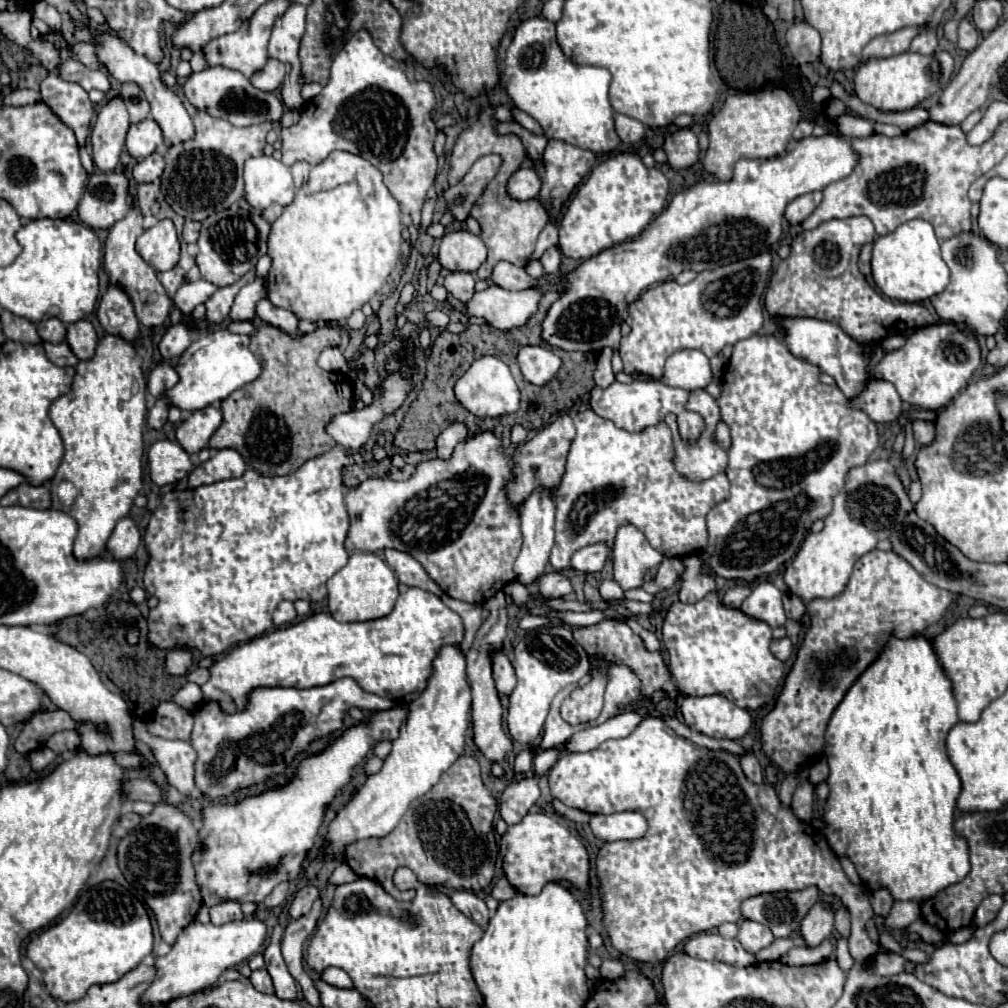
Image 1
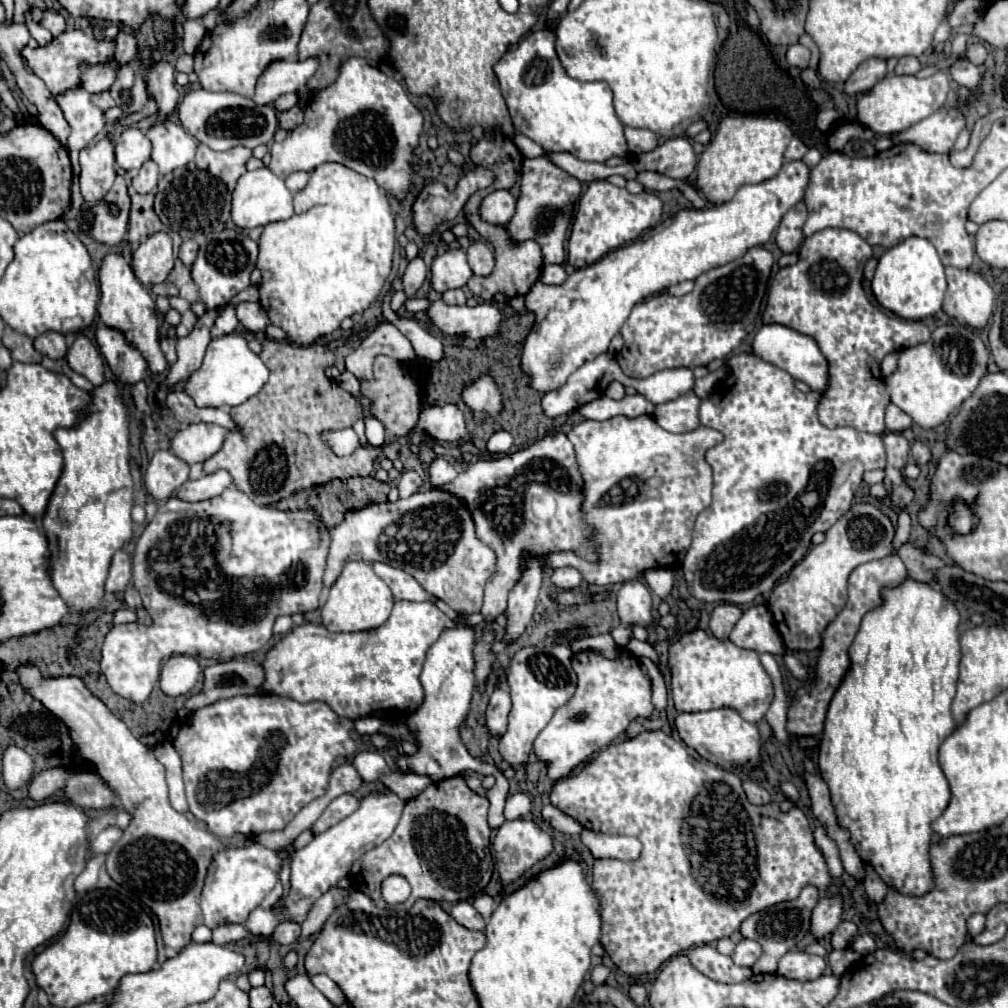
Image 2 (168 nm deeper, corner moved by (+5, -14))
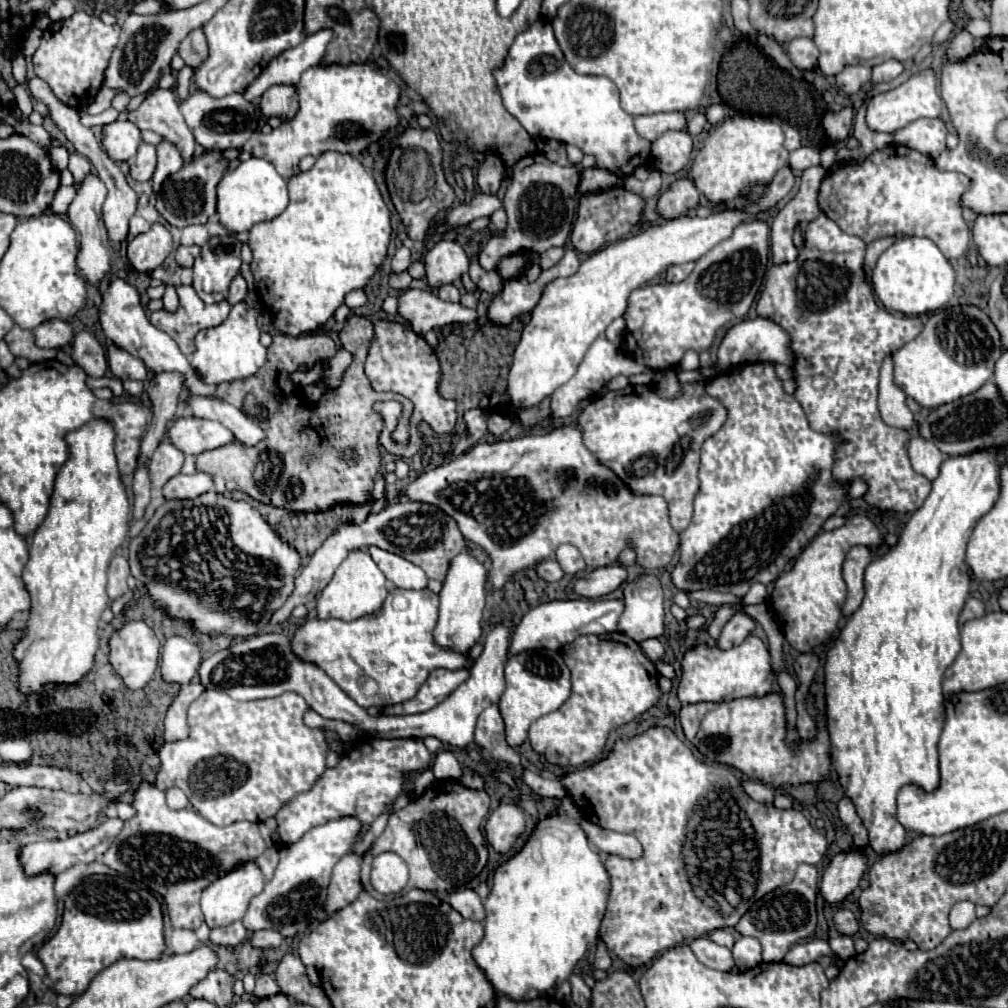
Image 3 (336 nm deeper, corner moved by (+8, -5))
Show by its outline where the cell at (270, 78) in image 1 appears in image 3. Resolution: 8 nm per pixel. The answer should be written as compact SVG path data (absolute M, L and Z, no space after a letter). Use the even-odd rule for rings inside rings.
M328 28L308 34L304 42L300 42L300 46L276 56L264 68L264 74L260 74L260 78L256 78L252 86L248 86L248 90L244 92L244 98L250 102L258 100L264 94L264 90L268 90L274 84L288 84L288 86L298 84L300 74L304 70L320 64L330 40L332 40L332 30Z

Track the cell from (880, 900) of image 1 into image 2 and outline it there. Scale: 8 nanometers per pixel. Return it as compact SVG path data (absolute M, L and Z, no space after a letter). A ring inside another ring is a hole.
M865 865L865 881L863 881L863 885L865 885L865 893L867 893L867 897L871 901L881 903L885 899L887 885L879 879L879 875L875 875L875 871L873 871L871 865Z

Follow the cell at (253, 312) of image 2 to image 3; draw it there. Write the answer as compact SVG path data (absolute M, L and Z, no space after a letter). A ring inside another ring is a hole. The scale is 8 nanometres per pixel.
M238 274L232 284L230 284L230 294L228 294L228 302L230 304L236 304L236 302L242 302L246 296L246 280L242 274Z

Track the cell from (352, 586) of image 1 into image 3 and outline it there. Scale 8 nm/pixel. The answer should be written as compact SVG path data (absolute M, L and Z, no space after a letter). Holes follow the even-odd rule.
M352 550L334 572L334 578L330 580L330 584L322 590L318 598L318 618L340 618L350 622L360 616L378 612L386 596L388 596L386 578L376 566L376 562L370 558L366 550Z

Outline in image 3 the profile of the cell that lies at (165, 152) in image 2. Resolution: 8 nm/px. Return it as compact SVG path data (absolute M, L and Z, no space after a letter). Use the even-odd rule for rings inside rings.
M162 140L158 146L156 146L156 150L158 150L158 166L156 166L156 172L154 172L154 176L152 176L152 188L156 190L156 188L160 188L160 184L170 176L170 174L174 174L174 172L178 172L180 168L182 168L182 158L180 158L180 152L176 150L176 146L172 146L170 142L166 142L166 140Z

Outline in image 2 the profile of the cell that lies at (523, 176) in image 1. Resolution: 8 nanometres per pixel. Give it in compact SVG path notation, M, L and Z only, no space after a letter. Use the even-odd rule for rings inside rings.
M493 191L483 199L481 215L487 219L487 223L495 225L507 225L517 209L517 197L511 195L511 191Z

